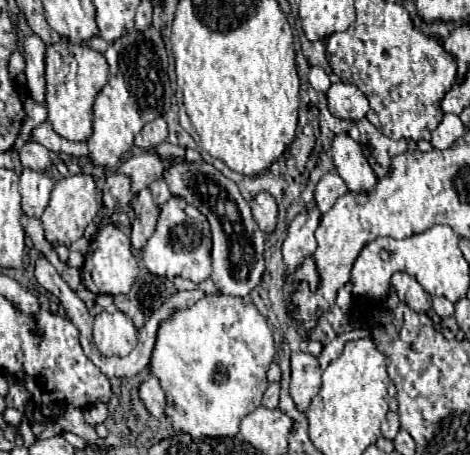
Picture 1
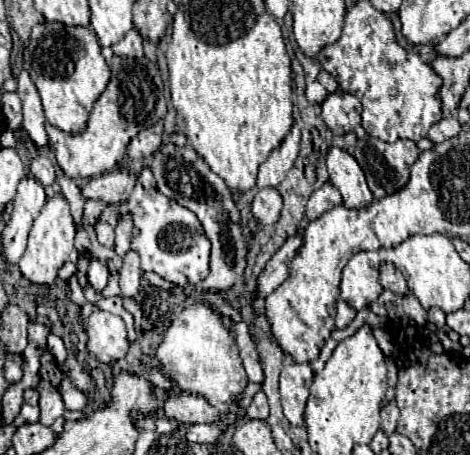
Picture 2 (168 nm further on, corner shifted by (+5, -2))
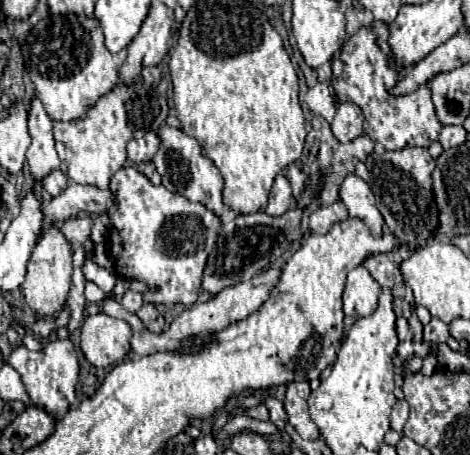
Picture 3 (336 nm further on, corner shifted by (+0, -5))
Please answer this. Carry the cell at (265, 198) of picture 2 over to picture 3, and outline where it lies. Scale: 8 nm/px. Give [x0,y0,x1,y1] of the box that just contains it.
[265,174,293,216]

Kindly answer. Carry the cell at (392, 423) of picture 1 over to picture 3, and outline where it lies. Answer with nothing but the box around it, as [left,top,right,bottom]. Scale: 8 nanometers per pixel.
[391,400,409,432]

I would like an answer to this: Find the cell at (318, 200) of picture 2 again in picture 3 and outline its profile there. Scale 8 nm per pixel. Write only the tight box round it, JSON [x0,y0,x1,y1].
[309,202,347,234]

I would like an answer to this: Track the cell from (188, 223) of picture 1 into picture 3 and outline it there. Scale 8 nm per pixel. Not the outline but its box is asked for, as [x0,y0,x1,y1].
[109,166,221,304]

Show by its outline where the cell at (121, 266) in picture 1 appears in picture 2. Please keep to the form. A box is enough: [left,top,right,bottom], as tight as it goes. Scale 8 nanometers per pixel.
[86,259,110,291]

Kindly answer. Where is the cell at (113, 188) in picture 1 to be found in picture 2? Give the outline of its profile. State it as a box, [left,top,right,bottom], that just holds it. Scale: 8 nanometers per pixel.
[84,199,108,225]

